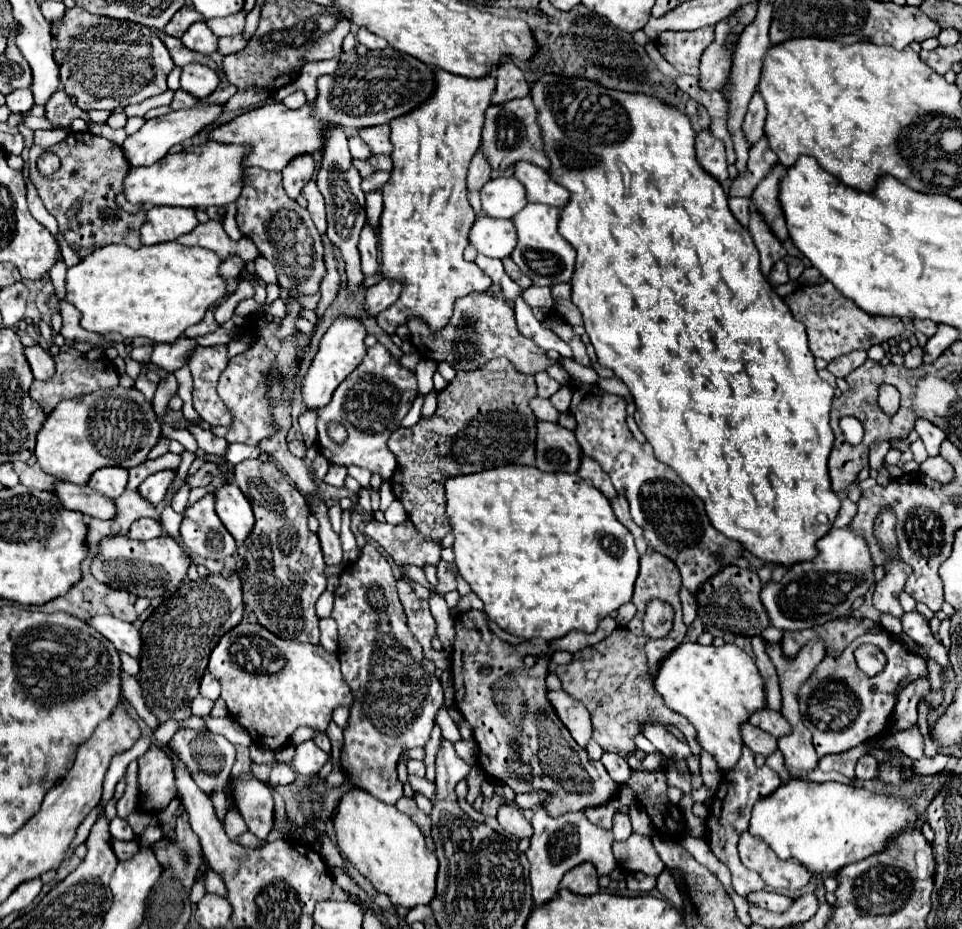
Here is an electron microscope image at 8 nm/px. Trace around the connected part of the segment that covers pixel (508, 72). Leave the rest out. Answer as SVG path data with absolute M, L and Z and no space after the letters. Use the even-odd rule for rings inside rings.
M505 59L495 71L493 77L497 81L497 89L493 93L491 103L507 103L509 99L517 97L527 97L529 95L529 85L521 73L521 69Z

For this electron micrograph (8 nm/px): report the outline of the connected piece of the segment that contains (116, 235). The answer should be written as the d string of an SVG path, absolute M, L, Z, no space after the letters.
M89 131L69 133L67 139L49 147L53 155L59 157L61 167L53 175L41 175L37 169L37 159L45 153L43 147L33 145L29 151L29 179L35 183L41 201L47 211L57 219L67 243L85 259L93 249L101 249L111 243L129 245L133 249L141 247L139 227L145 221L145 211L127 213L117 205L117 195L123 191L123 179L129 173L129 163L123 149L105 137L93 135Z

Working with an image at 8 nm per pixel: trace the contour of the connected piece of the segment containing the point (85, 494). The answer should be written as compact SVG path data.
M59 481L55 487L57 497L67 509L81 511L83 515L97 517L97 519L113 519L117 515L117 505L113 499L93 491L91 487L79 487L73 483Z

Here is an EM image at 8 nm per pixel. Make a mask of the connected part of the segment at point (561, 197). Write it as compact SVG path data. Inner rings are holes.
M517 163L515 177L525 185L531 203L545 203L559 209L569 203L569 191L553 181L545 169L533 163Z

